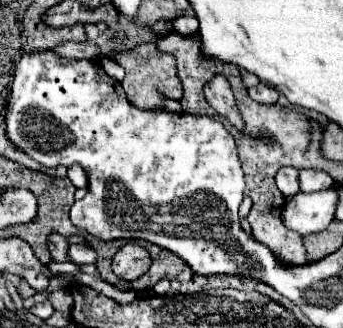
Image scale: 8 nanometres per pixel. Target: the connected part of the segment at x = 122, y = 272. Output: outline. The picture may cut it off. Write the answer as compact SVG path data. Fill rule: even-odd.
M125 245L113 257L113 273L125 281L135 281L151 266L150 254L139 245Z

